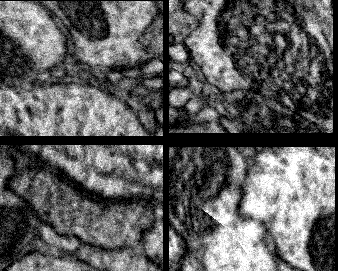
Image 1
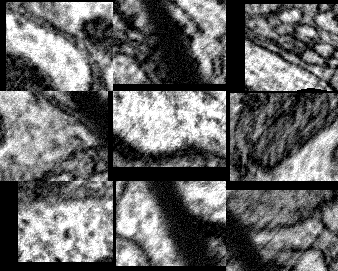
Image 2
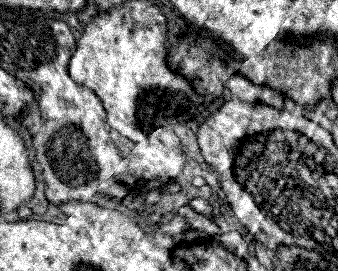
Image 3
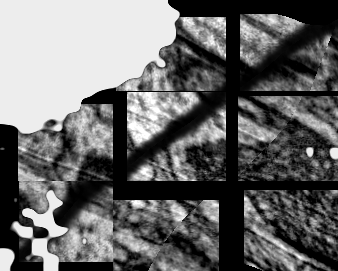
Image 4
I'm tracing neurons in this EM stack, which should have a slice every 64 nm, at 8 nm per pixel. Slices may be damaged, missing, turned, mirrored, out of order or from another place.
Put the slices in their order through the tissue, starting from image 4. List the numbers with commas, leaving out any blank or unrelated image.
4, 3, 1, 2

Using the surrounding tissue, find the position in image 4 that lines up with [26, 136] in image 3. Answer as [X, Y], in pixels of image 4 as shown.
[55, 175]

